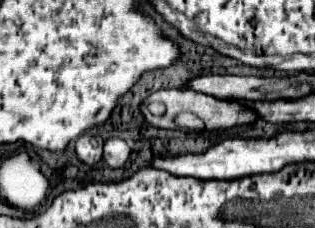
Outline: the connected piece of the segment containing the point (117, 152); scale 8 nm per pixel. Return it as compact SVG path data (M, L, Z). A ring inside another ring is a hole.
M109 138L103 150L103 162L109 168L123 168L129 158L129 146L121 138Z

